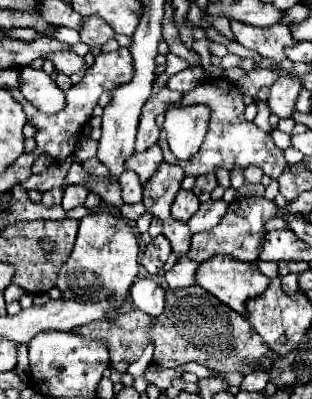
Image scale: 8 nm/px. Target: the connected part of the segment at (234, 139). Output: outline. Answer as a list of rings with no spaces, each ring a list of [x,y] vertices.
[[[224,81],[224,87],[220,87],[216,83],[200,83],[196,89],[184,93],[182,99],[180,99],[180,105],[194,105],[194,103],[204,103],[204,105],[210,107],[210,111],[212,111],[210,131],[208,131],[208,135],[206,135],[200,151],[192,159],[188,159],[188,161],[176,159],[172,155],[172,151],[168,149],[166,135],[160,135],[158,145],[162,147],[162,153],[164,153],[164,161],[166,163],[180,165],[184,169],[184,173],[186,175],[192,175],[192,177],[214,173],[218,167],[224,167],[224,169],[230,171],[234,167],[246,169],[250,165],[260,167],[272,179],[278,179],[280,177],[280,173],[284,171],[284,167],[288,163],[286,163],[282,151],[274,145],[270,133],[264,133],[254,123],[246,121],[246,117],[244,117],[244,97],[242,97],[240,89],[234,83]]]

